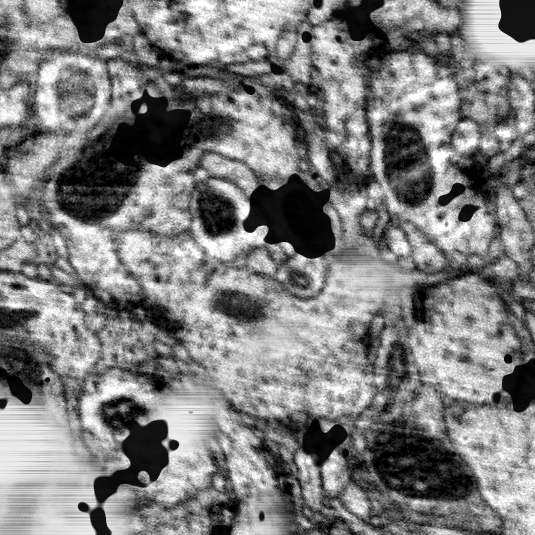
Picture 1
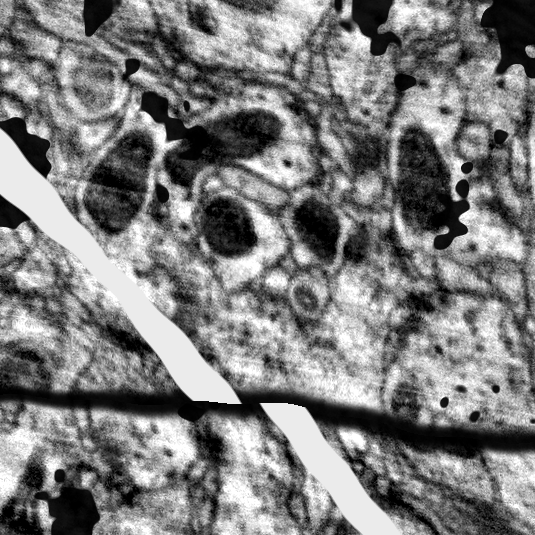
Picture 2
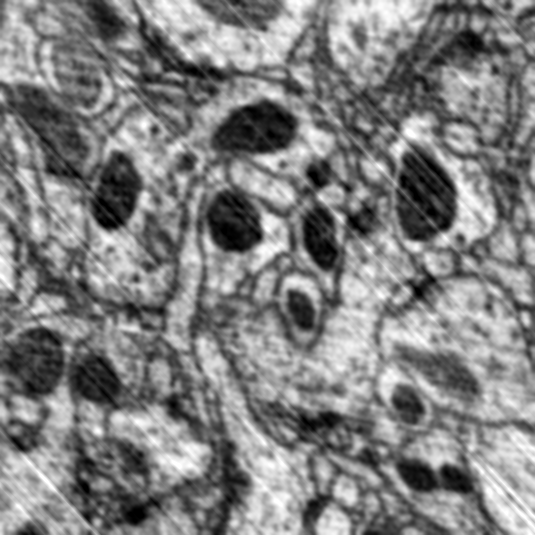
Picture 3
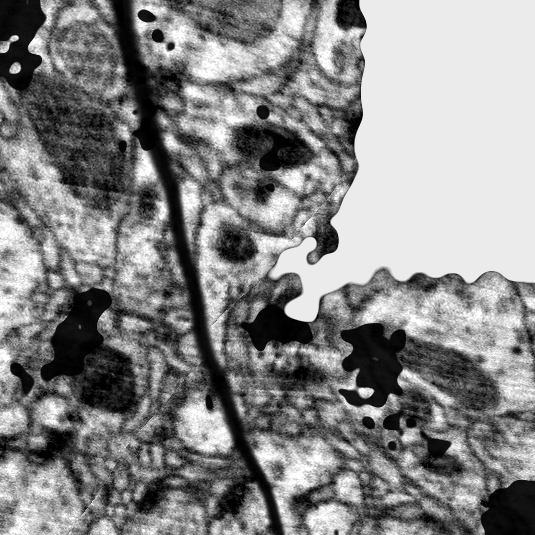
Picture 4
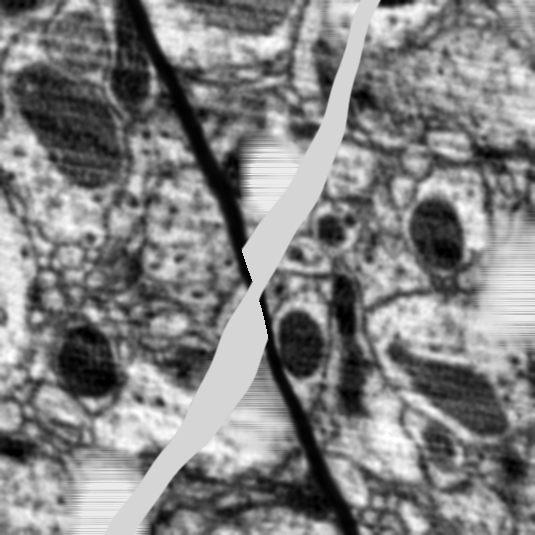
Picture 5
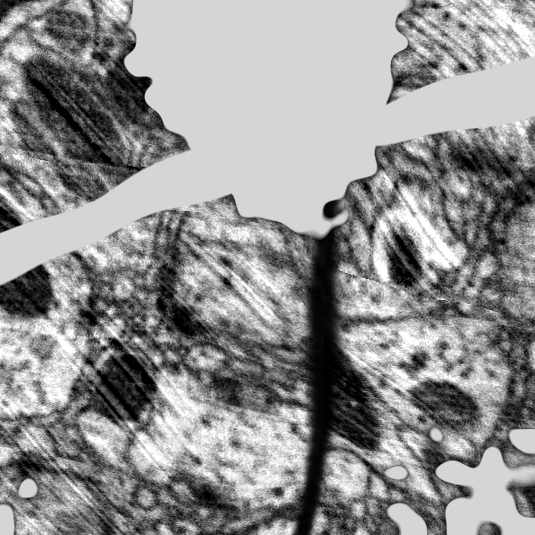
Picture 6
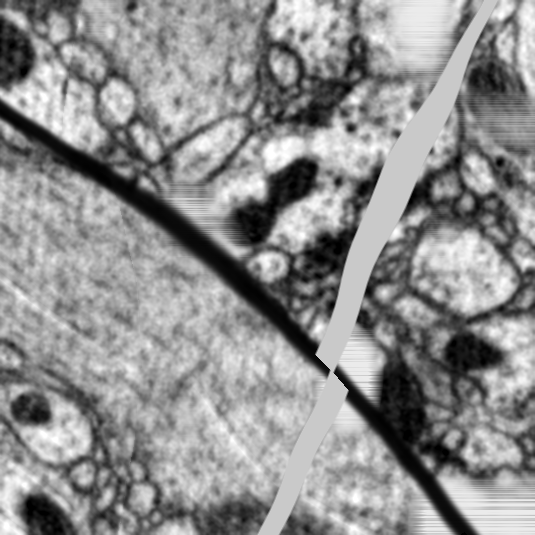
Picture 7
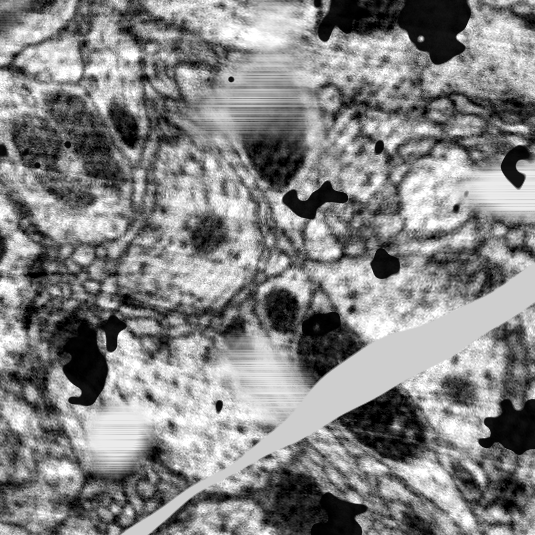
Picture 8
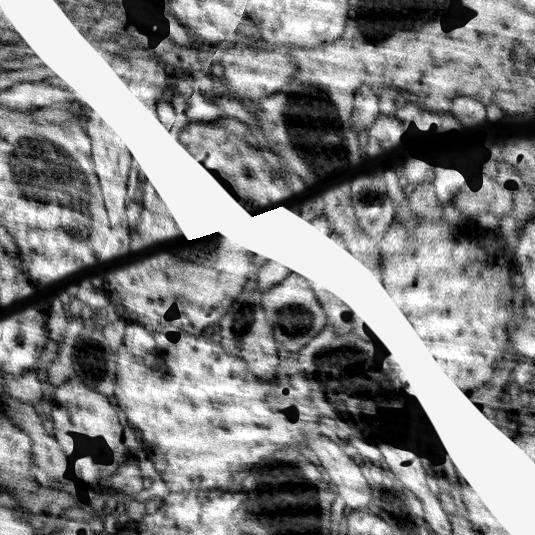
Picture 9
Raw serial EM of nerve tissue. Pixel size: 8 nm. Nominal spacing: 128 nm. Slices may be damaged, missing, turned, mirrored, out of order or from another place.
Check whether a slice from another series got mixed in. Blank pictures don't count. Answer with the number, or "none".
7

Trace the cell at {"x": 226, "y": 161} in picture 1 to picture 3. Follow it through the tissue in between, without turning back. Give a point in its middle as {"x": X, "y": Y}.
{"x": 280, "y": 192}

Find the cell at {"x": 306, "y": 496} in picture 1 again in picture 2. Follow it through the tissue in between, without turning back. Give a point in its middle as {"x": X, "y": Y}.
{"x": 317, "y": 491}

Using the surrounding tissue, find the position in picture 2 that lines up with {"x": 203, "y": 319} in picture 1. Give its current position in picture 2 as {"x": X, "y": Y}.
{"x": 228, "y": 341}

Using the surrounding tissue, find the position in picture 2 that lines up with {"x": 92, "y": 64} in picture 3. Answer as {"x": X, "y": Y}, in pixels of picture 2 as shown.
{"x": 110, "y": 57}

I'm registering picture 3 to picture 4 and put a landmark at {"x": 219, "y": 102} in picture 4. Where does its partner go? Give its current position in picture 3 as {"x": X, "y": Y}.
{"x": 243, "y": 91}

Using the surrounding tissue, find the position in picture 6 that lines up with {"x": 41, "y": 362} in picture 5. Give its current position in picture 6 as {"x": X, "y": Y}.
{"x": 79, "y": 389}

